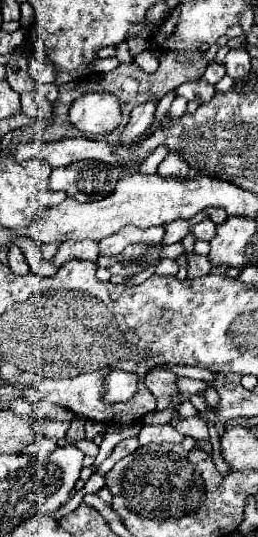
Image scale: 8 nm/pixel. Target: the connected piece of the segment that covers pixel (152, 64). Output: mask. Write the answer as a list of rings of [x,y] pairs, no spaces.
[[[144,50],[135,58],[136,63],[142,70],[147,73],[153,73],[159,66],[159,60],[154,57],[148,50]]]

